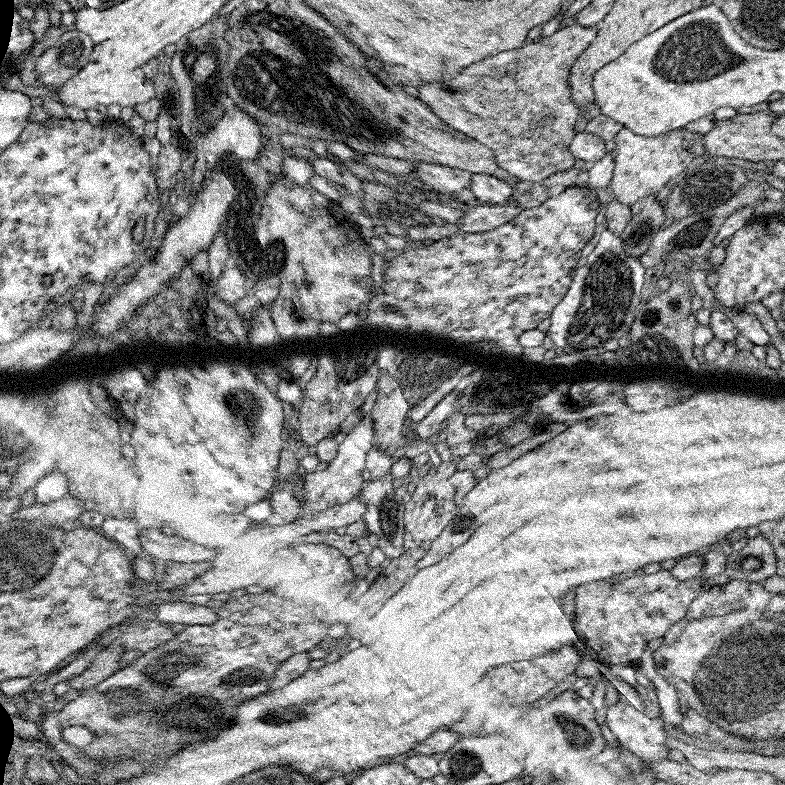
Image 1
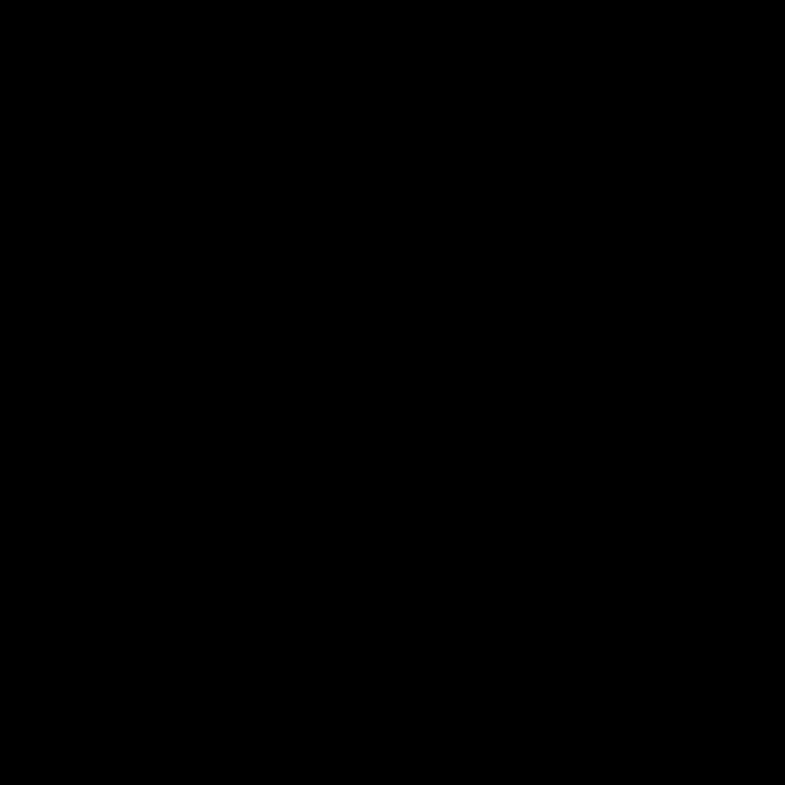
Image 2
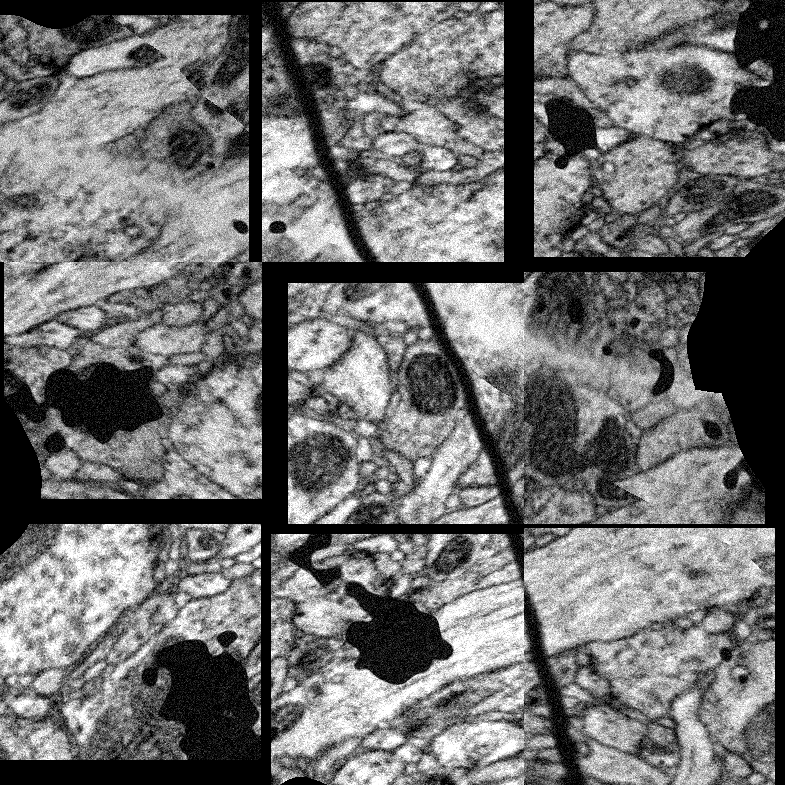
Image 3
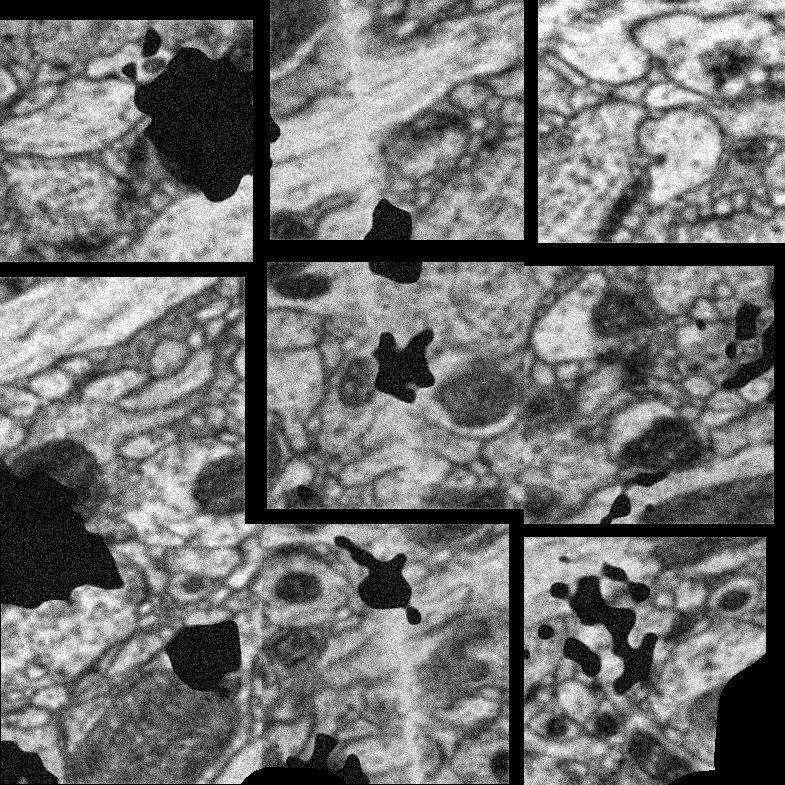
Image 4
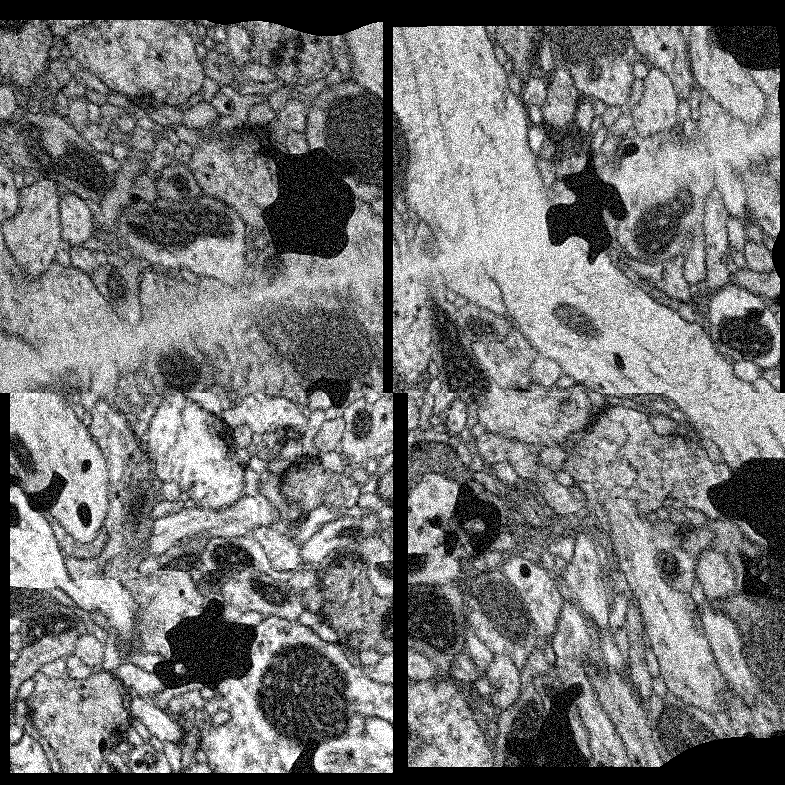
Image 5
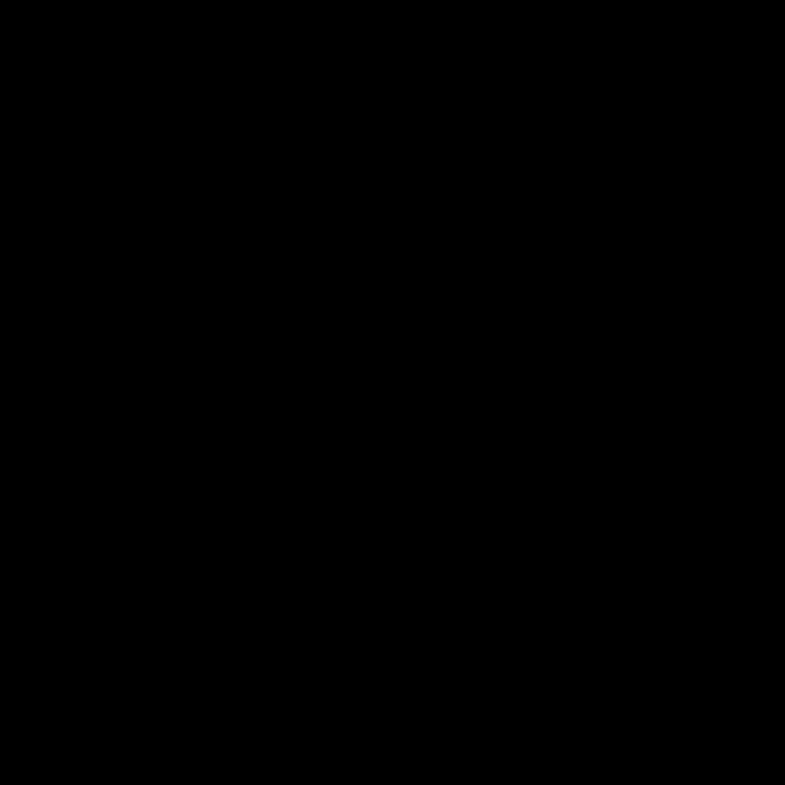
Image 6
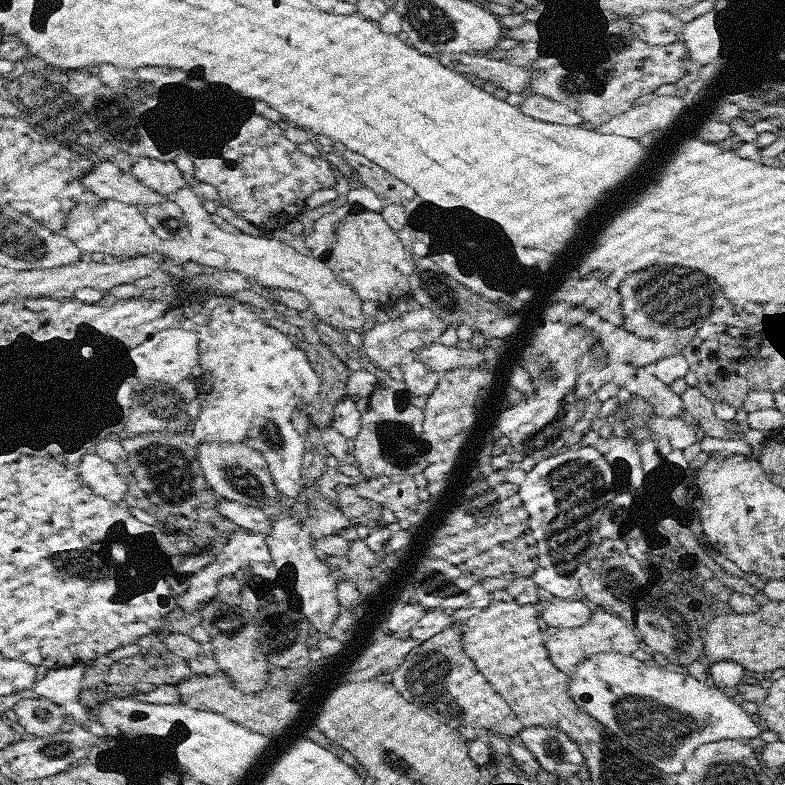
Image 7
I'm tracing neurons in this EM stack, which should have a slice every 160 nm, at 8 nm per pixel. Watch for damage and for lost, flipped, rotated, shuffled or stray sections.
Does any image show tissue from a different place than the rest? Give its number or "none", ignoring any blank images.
none

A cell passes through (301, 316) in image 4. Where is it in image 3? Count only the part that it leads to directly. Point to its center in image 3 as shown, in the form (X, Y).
(312, 345)

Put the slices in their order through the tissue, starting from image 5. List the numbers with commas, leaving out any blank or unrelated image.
5, 7, 1, 3, 4

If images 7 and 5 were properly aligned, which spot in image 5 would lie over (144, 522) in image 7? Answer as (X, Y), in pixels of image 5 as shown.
(351, 659)

